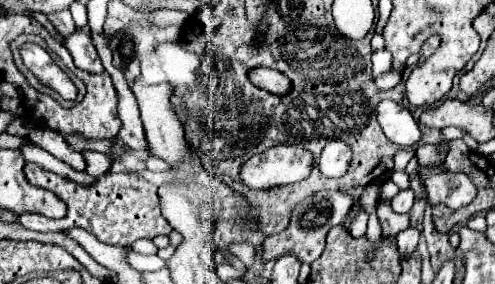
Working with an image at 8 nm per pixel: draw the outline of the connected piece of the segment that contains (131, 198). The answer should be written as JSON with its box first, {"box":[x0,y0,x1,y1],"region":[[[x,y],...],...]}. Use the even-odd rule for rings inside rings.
{"box":[20,163,172,245],"region":[[[26,163],[24,173],[30,185],[48,189],[56,197],[62,195],[58,199],[64,201],[68,207],[68,213],[62,219],[48,219],[38,213],[24,213],[24,217],[20,217],[20,223],[28,229],[64,231],[70,227],[82,227],[108,245],[130,245],[136,239],[142,239],[142,237],[154,239],[158,235],[168,235],[172,231],[168,221],[160,213],[160,197],[156,193],[158,187],[148,183],[138,173],[112,173],[110,171],[110,173],[96,177],[92,185],[78,185],[76,181],[64,175],[46,171],[34,163]]]}

